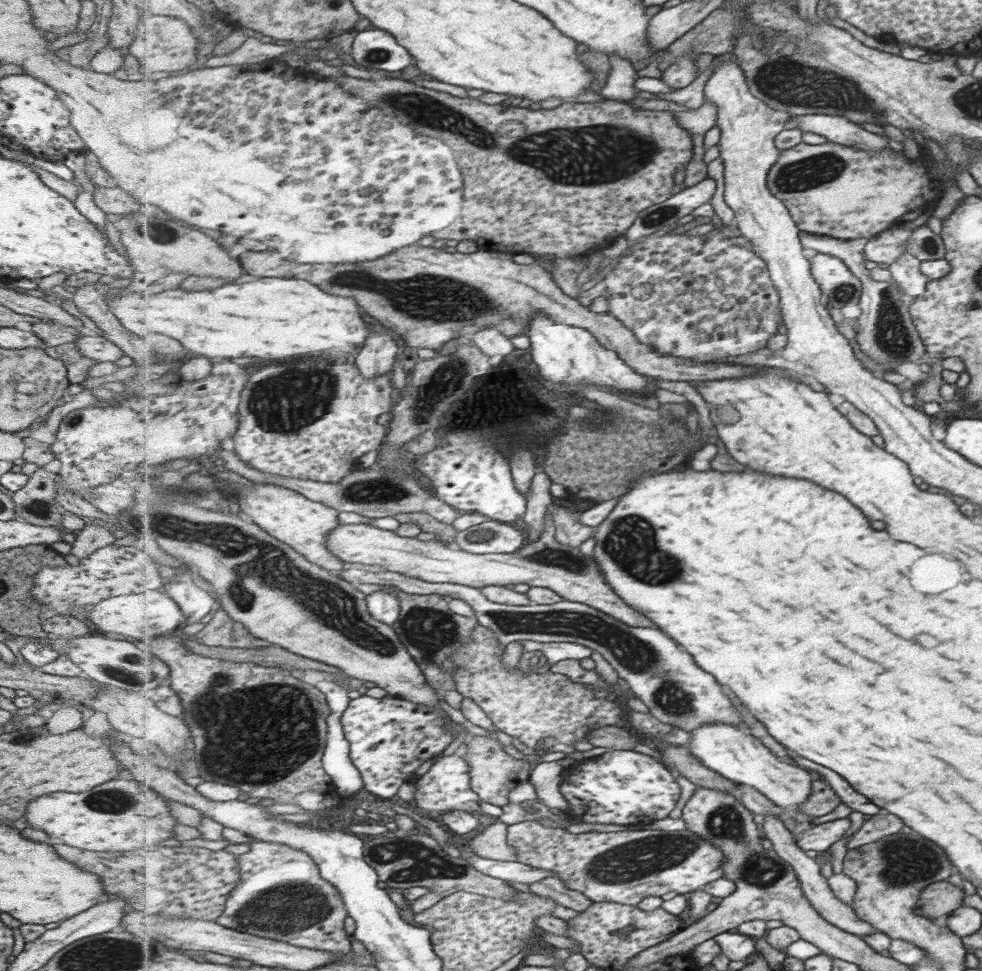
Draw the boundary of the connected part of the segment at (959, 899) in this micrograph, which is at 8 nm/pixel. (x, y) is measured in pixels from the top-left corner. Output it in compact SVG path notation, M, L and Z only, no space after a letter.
M937 881L921 890L915 910L934 919L937 916L948 915L962 906L963 898L961 886L951 885L947 881Z

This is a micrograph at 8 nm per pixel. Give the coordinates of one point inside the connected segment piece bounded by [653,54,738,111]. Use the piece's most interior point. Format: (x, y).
(691, 97)

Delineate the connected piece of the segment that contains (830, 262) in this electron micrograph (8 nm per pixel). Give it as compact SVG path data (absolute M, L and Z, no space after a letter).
M817 251L810 258L811 276L819 284L830 307L842 308L846 303L857 305L861 294L860 280L849 272L842 260L827 251Z

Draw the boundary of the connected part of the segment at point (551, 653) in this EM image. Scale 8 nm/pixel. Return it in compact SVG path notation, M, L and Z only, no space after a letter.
M520 640L524 650L535 656L537 650L543 652L544 662L555 664L561 660L583 660L593 656L593 649L573 642L544 643L534 640Z

